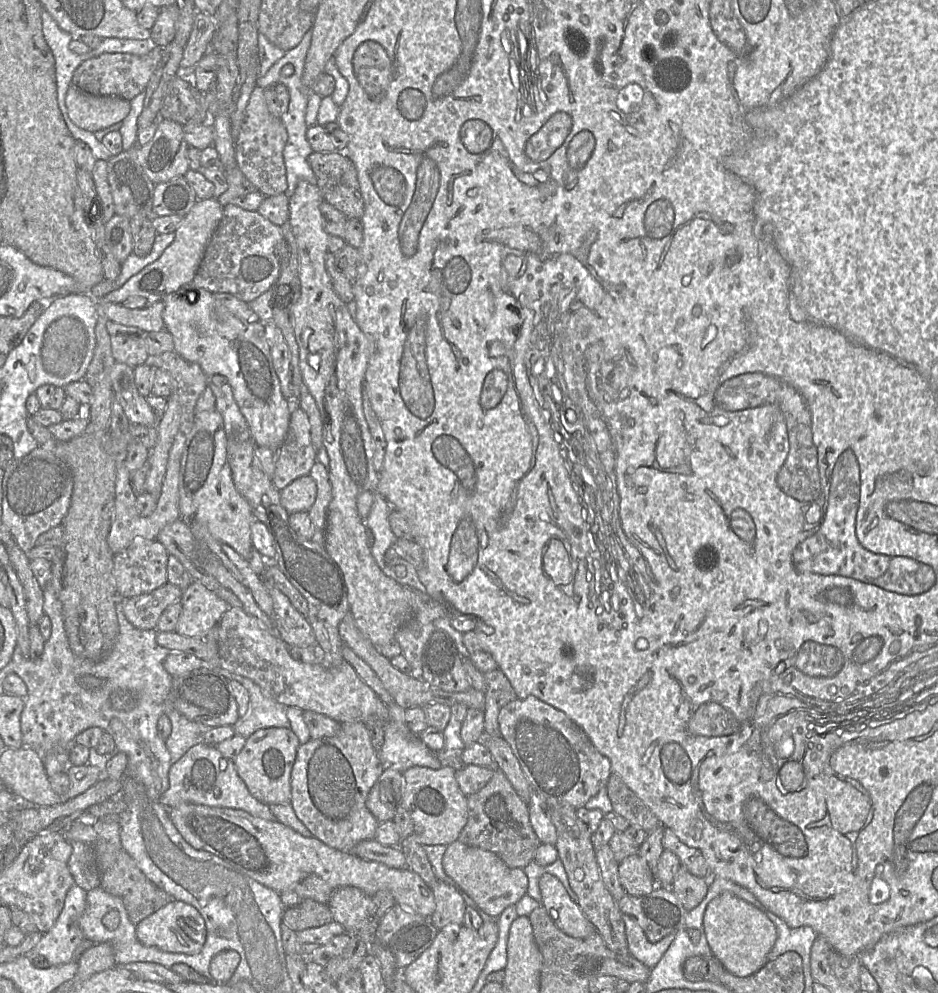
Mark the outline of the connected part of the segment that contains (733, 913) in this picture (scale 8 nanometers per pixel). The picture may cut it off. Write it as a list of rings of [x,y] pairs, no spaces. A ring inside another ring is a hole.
[[[722,892],[708,903],[703,928],[713,956],[727,971],[739,977],[753,975],[767,964],[778,934],[765,913],[730,892]]]

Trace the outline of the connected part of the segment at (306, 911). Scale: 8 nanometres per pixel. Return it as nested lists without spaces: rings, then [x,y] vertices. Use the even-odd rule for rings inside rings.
[[[306,898],[296,906],[285,908],[283,921],[297,932],[328,924],[333,921],[333,916],[326,904]]]

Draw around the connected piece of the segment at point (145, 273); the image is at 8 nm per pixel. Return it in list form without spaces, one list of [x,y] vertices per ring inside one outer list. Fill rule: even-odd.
[[[216,198],[198,200],[175,231],[175,240],[165,249],[161,257],[147,265],[139,273],[132,276],[121,287],[112,290],[98,300],[98,303],[122,304],[129,297],[144,297],[147,304],[161,301],[164,296],[177,291],[183,285],[193,282],[195,274],[203,259],[206,248],[216,230],[224,206]]]

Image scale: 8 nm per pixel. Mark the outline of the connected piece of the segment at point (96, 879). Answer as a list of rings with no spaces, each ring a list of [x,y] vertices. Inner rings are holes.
[[[72,841],[72,853],[68,868],[75,884],[89,891],[100,885],[100,869],[94,854],[93,845]]]

